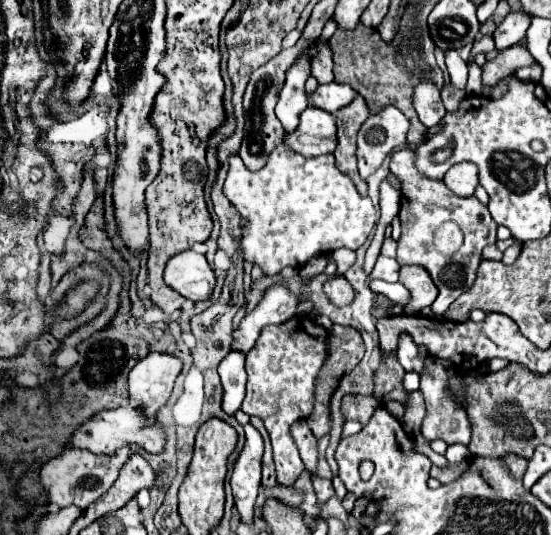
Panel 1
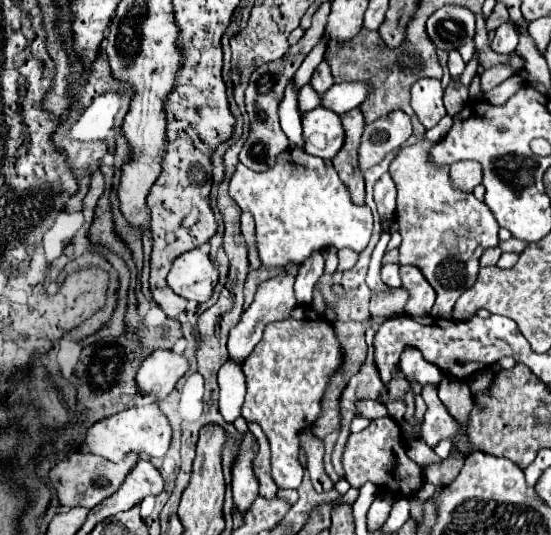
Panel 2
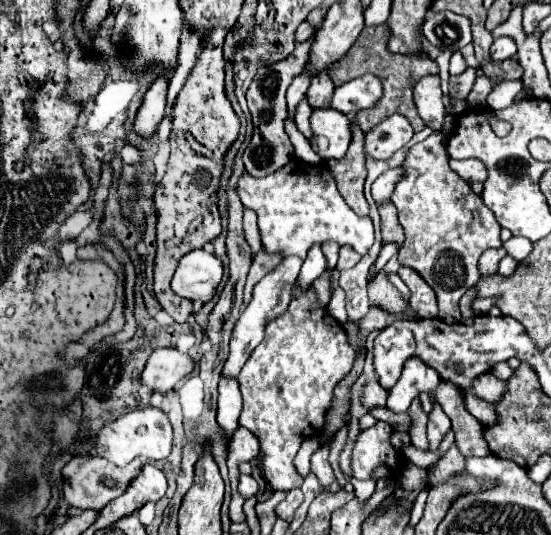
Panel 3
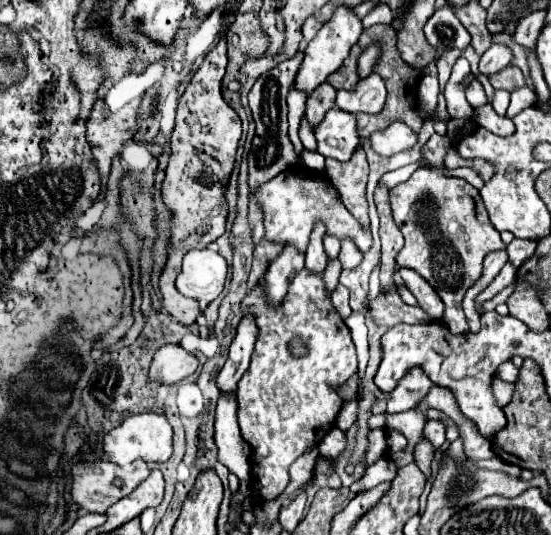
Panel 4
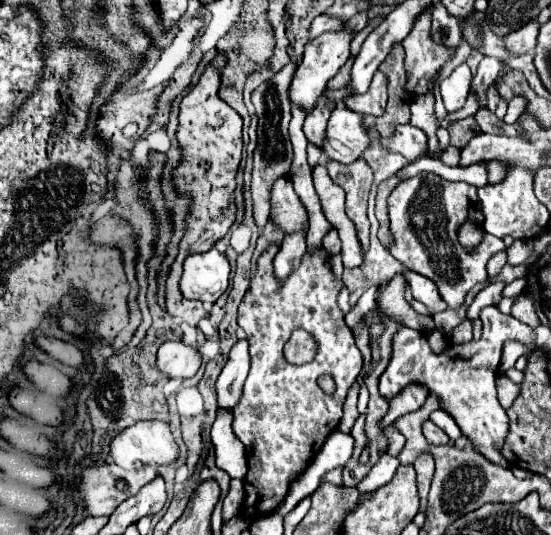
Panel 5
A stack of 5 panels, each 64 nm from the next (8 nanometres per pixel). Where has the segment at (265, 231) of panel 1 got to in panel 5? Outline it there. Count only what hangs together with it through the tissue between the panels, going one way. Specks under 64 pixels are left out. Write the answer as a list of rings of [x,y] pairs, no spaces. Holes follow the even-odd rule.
[[[290,178],[276,180],[272,188],[272,220],[288,232],[308,224],[308,212],[292,188]]]

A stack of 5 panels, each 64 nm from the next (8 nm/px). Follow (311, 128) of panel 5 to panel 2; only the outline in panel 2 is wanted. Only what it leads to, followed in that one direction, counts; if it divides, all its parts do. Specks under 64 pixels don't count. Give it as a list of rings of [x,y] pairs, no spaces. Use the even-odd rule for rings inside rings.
[[[324,60],[324,62],[320,62],[320,66],[316,68],[316,72],[314,72],[312,80],[310,80],[310,86],[318,92],[318,96],[322,96],[332,84],[334,84],[334,80],[332,80],[332,74],[330,74],[330,66],[328,66],[328,62]]]

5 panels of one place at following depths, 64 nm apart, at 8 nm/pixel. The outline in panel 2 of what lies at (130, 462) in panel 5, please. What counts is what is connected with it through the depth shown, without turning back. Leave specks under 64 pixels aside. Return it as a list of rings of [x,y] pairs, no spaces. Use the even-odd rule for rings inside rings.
[[[138,404],[134,408],[128,408],[120,414],[96,422],[88,430],[82,450],[108,458],[110,462],[122,462],[128,452],[136,452],[136,454],[144,452],[150,458],[162,458],[168,452],[170,440],[172,440],[172,428],[166,416],[160,412],[160,408],[156,404]]]

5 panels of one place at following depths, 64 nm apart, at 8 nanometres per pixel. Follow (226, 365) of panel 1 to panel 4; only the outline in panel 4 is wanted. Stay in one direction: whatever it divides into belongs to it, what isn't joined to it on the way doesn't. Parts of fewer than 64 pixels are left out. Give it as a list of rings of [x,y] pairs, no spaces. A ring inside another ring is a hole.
[[[220,396],[216,406],[214,442],[218,448],[218,460],[238,476],[238,480],[250,478],[248,456],[244,454],[244,444],[238,428],[238,404],[234,396]]]

